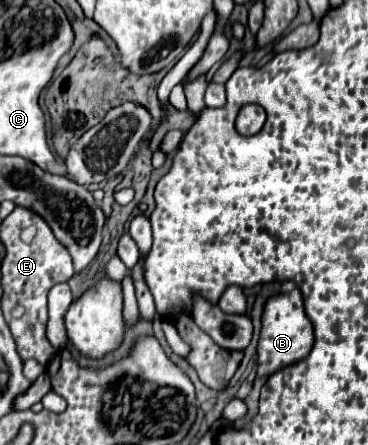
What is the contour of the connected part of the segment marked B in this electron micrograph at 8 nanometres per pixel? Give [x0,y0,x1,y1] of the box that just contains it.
[257,288,313,378]

